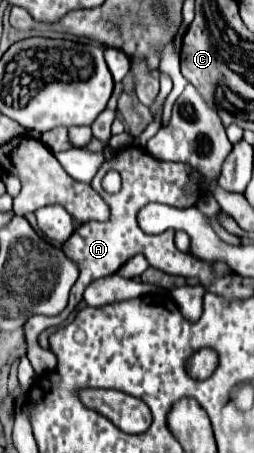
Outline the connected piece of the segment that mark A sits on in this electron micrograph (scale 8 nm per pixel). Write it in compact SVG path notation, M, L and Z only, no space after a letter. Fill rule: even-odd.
M127 145L119 151L115 151L113 159L111 161L105 161L101 165L101 169L97 171L97 175L93 177L91 181L91 187L103 197L103 201L111 207L111 217L109 221L105 223L97 223L97 221L91 221L91 223L85 223L81 227L77 227L73 231L73 235L69 237L69 241L61 247L63 253L67 253L67 257L71 257L77 265L79 265L79 279L77 283L73 285L71 289L71 295L69 295L69 305L65 307L63 313L55 315L55 317L45 317L45 315L35 315L35 317L29 317L25 321L25 335L27 335L27 357L31 362L33 369L37 375L43 375L46 372L52 371L57 365L57 358L54 353L49 349L40 347L37 341L37 335L41 331L45 331L47 327L57 327L61 325L69 313L77 307L77 303L83 299L83 291L85 287L95 281L95 279L101 279L101 277L107 277L107 275L113 275L115 271L119 271L119 267L129 261L133 255L141 253L151 267L159 269L159 271L165 271L165 273L171 273L171 275L181 275L181 277L197 277L201 279L209 291L217 293L219 295L219 279L213 277L211 273L211 263L205 263L205 261L197 261L193 259L191 255L187 253L181 253L175 243L173 243L173 235L175 231L173 229L167 229L163 231L161 235L145 235L139 227L137 227L137 211L141 207L145 207L147 203L167 203L171 207L193 207L197 203L197 197L187 197L185 195L185 189L189 185L189 175L191 175L193 167L191 165L185 165L185 163L163 163L155 157L151 157L147 153L145 147L137 147L137 145ZM115 169L119 175L121 175L121 181L123 181L123 187L119 193L111 195L107 191L103 191L101 187L101 179L107 171Z

